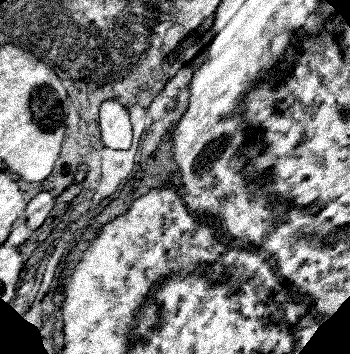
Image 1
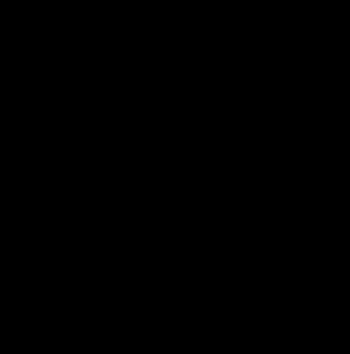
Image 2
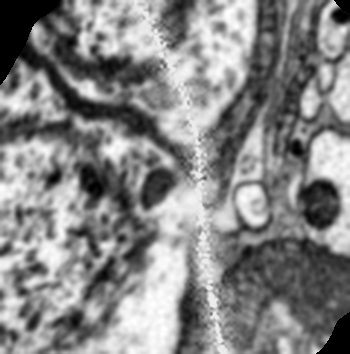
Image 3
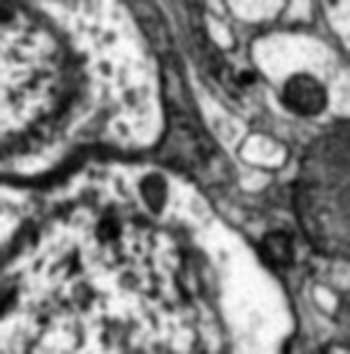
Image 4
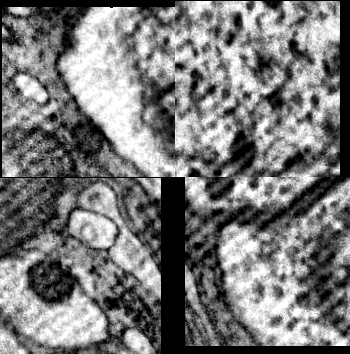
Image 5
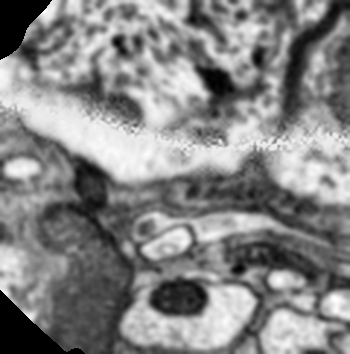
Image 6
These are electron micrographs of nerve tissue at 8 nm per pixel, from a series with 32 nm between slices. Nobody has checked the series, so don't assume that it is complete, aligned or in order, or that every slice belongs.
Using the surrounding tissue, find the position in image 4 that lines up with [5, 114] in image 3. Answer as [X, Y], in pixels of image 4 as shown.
[4, 243]

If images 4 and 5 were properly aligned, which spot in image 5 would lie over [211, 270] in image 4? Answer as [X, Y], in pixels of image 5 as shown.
[148, 116]

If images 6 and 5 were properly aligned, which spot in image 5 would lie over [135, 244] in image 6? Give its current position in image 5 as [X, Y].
[74, 203]

